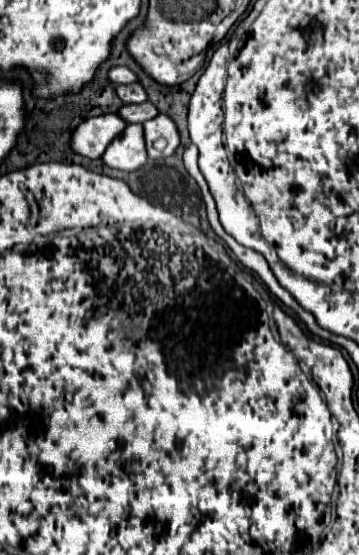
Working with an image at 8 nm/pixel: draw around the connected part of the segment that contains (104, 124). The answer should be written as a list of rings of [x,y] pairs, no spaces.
[[[117,113],[85,119],[71,135],[71,149],[89,159],[101,159],[107,145],[125,129],[125,121]]]

